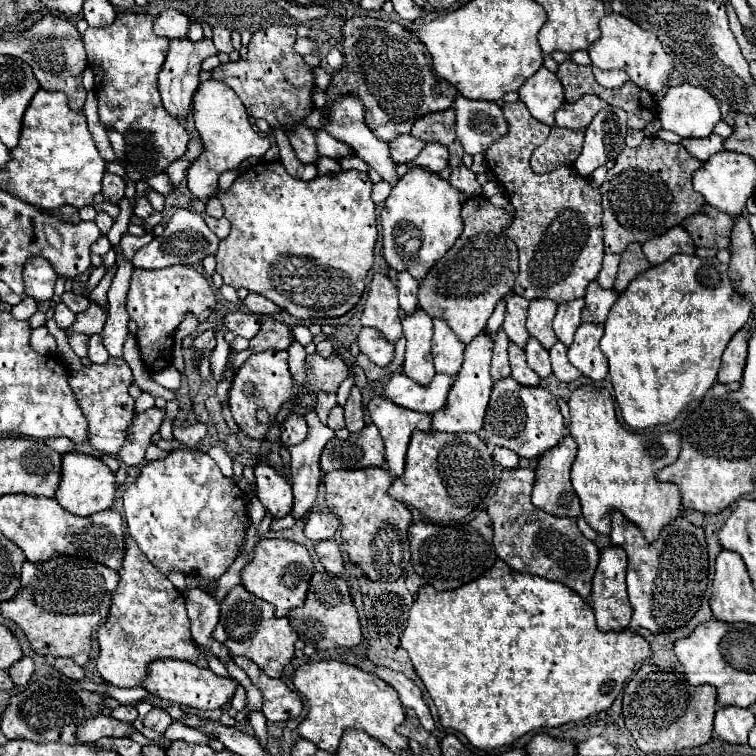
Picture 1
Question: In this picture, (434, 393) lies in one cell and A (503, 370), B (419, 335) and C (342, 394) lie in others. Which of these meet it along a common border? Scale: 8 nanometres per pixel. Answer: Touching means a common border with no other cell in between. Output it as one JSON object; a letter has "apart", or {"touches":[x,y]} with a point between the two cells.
{"A":"apart","B":{"touches":[415,380]},"C":"apart"}

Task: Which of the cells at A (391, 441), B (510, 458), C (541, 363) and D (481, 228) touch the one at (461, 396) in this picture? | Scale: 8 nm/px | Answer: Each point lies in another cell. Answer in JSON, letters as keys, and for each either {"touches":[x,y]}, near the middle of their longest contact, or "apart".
{"A":{"touches":[431,422]},"B":"apart","C":"apart","D":{"touches":[475,338]}}

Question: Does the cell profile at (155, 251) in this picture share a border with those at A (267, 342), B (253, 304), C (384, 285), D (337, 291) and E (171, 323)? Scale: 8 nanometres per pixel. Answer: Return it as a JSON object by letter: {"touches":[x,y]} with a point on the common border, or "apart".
{"A":"apart","B":"apart","C":"apart","D":{"touches":[217,248]},"E":{"touches":[163,268]}}

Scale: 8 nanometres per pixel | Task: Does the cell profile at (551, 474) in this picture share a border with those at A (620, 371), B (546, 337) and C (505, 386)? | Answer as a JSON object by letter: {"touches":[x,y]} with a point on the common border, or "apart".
{"A":"apart","B":"apart","C":{"touches":[553,446]}}

